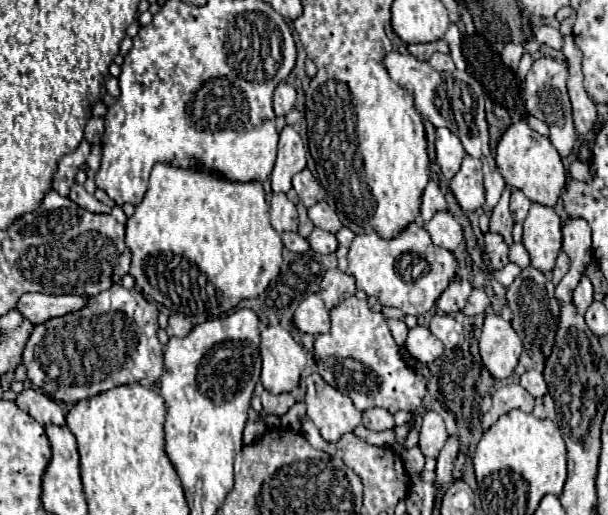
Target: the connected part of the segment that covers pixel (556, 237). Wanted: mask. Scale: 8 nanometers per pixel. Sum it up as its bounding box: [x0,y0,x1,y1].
[523,202,561,272]

